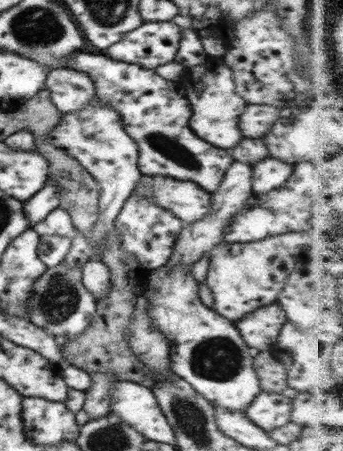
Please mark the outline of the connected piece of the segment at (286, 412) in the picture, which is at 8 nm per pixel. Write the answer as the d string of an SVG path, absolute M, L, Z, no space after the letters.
M262 390L244 412L254 425L269 433L290 422L291 400L291 393L285 397L283 393Z

